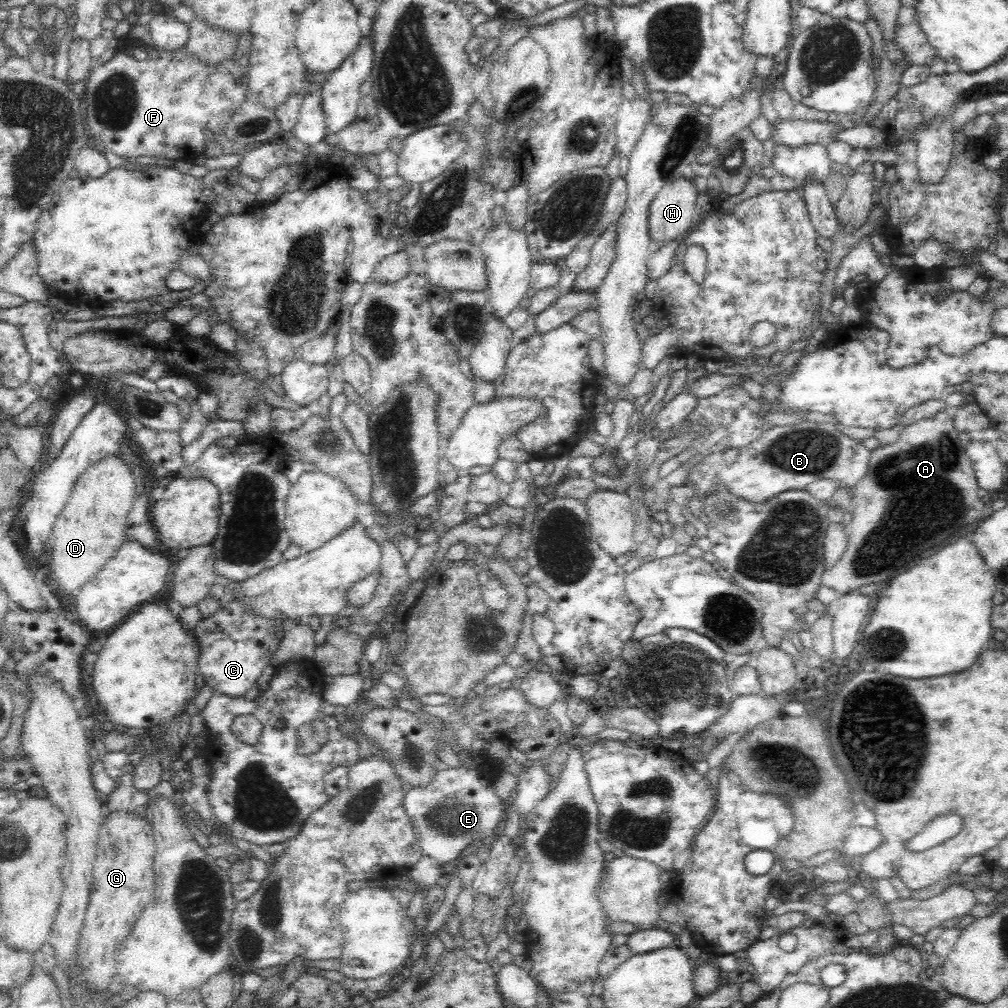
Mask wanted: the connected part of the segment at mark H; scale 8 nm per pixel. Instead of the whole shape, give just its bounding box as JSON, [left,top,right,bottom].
[649,177,701,240]

